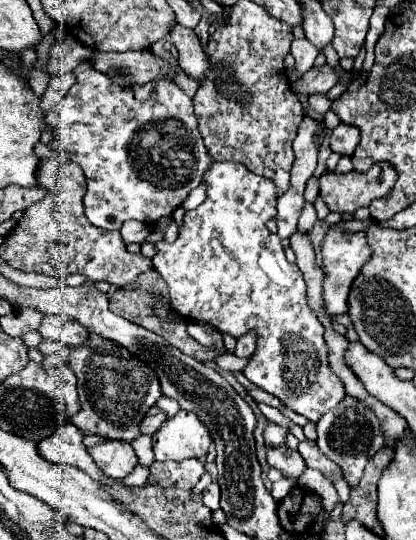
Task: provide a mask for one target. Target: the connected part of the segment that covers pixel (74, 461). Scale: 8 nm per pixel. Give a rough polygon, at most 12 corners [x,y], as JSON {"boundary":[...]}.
{"boundary":[[66,422],[38,442],[50,462],[76,466],[112,484],[86,452],[80,430]]}

